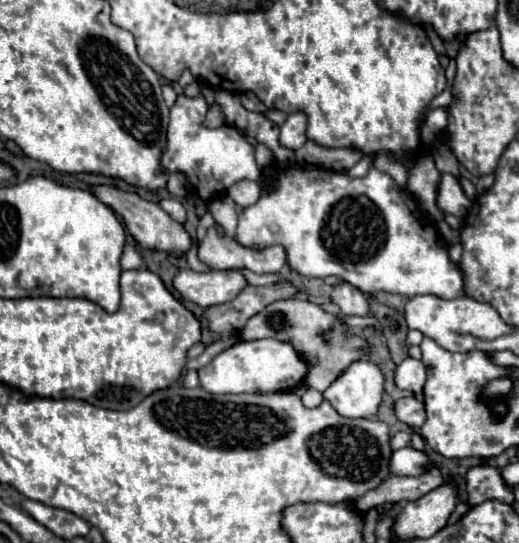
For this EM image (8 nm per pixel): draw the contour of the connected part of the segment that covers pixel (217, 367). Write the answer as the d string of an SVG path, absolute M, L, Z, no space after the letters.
M261 338L261 340L241 340L231 348L217 354L205 368L199 370L201 388L213 394L273 394L295 390L303 384L309 372L307 360L289 342Z

